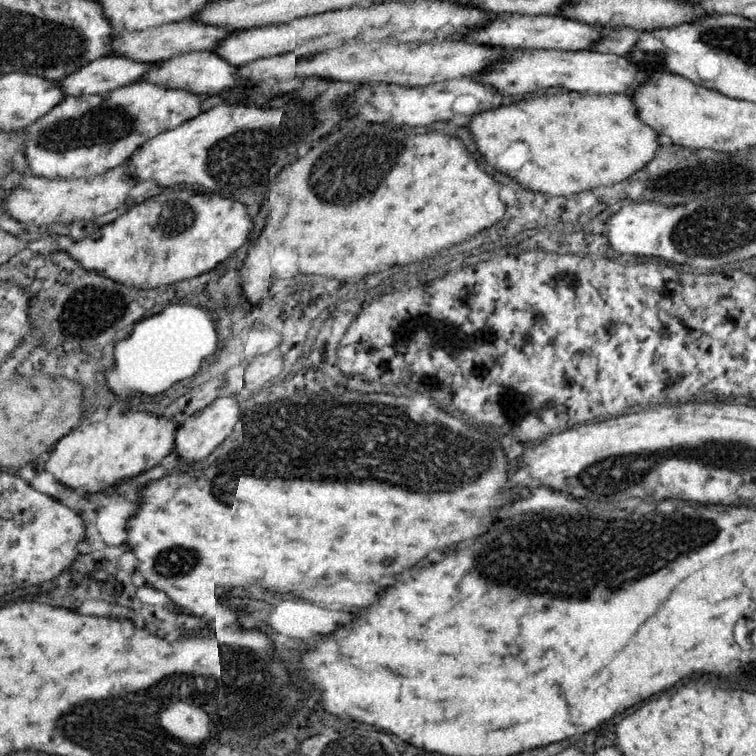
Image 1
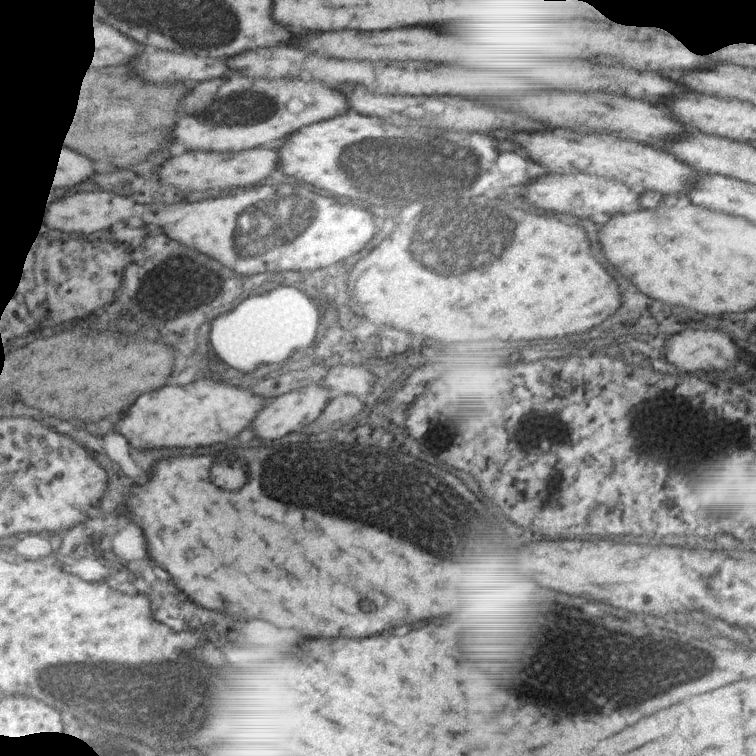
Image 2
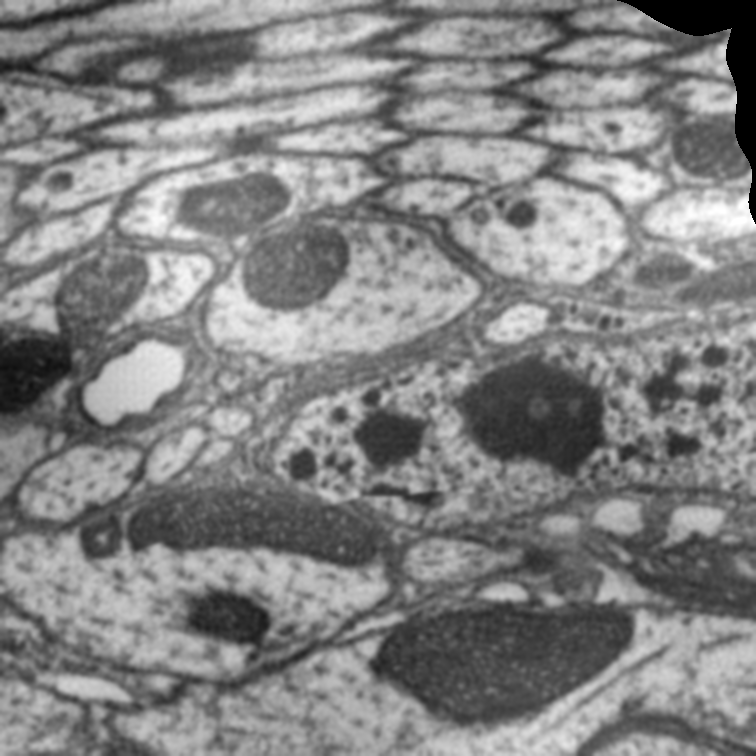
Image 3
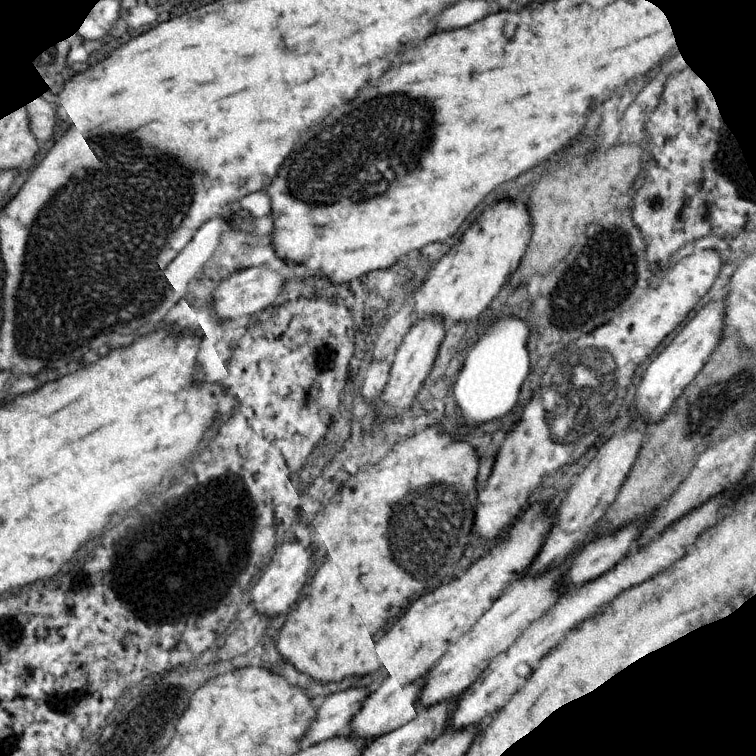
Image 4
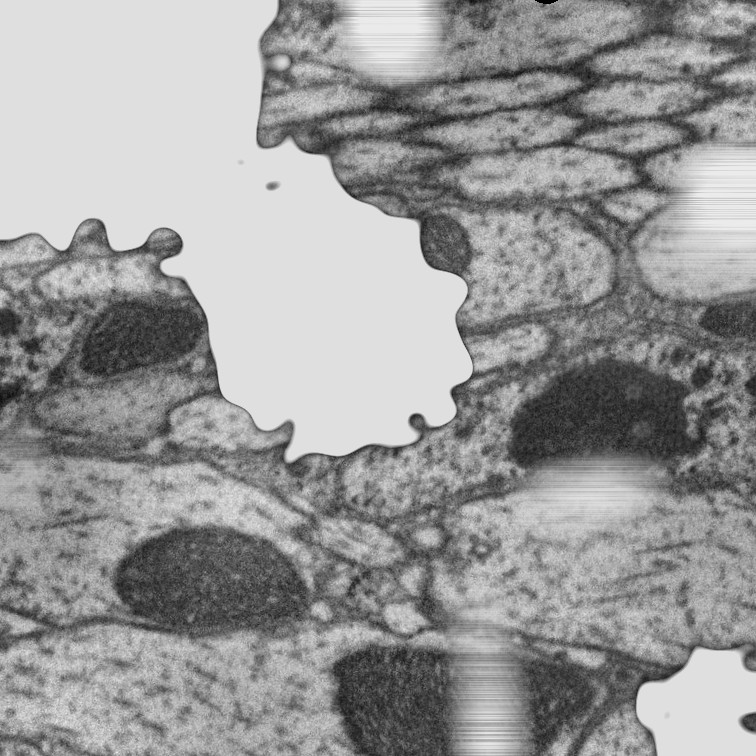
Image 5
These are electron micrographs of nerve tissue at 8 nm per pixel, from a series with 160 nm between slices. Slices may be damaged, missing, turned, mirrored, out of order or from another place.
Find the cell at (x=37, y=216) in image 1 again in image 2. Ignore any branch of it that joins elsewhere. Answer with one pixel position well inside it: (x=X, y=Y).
(x=197, y=171)

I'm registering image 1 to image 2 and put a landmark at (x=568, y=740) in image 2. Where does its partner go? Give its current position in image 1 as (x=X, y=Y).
(x=567, y=639)

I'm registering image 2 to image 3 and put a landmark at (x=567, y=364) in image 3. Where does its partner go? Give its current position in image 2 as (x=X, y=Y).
(x=714, y=396)

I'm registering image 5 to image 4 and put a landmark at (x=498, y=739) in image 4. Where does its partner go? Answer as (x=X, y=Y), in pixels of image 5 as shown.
(x=494, y=46)

